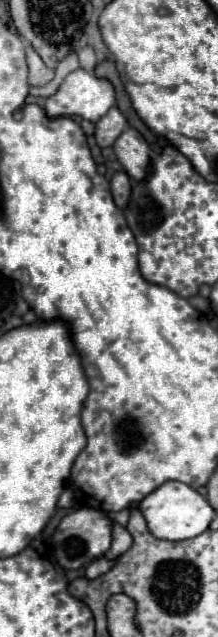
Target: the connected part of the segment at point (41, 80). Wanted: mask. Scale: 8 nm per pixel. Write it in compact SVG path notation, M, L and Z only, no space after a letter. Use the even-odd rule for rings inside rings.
M27 47L27 63L29 63L29 83L31 85L45 85L53 79L53 69L45 67L45 63L33 51L33 47Z

